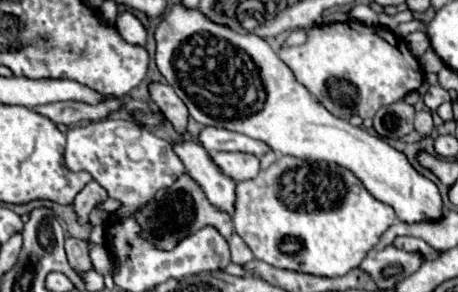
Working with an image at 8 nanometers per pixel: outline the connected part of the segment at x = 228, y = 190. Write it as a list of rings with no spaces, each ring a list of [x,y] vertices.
[[[178,139],[172,147],[176,155],[184,161],[186,171],[192,175],[192,179],[204,189],[208,201],[214,207],[232,213],[236,181],[228,179],[228,175],[224,175],[220,167],[212,163],[212,157],[200,143],[190,139]]]

